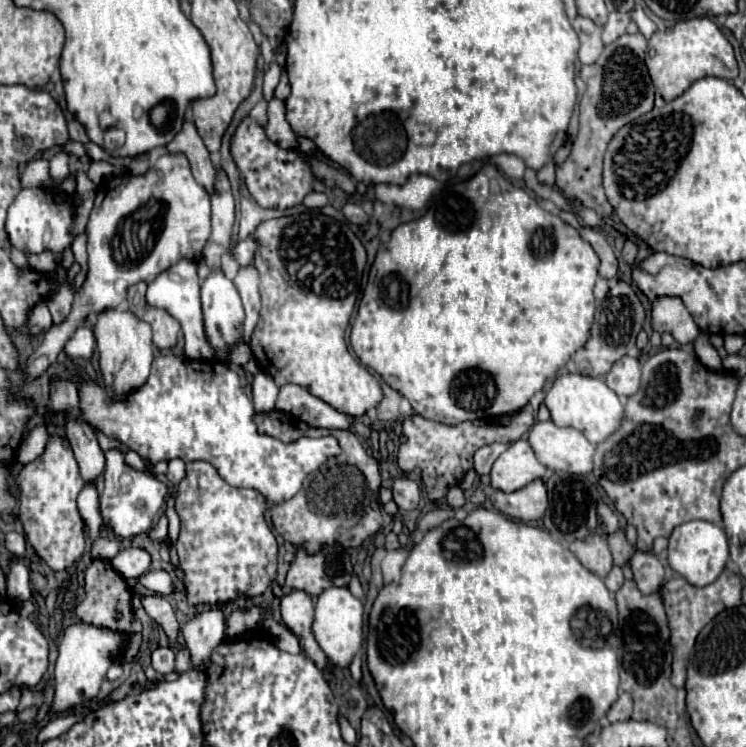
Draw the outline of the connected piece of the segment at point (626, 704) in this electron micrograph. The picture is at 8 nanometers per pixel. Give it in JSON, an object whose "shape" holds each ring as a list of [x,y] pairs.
{"shape":[[[623,691],[623,693],[619,695],[619,699],[611,705],[607,717],[609,717],[611,723],[615,723],[615,721],[625,721],[625,719],[631,717],[631,711],[633,711],[633,699],[631,699],[629,693]]]}

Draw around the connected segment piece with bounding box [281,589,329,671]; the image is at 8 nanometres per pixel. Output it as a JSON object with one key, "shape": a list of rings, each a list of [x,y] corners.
{"shape":[[[291,591],[281,599],[281,617],[283,623],[301,637],[303,651],[315,661],[315,665],[321,671],[329,669],[329,659],[323,653],[323,649],[317,645],[317,641],[311,635],[311,623],[313,623],[313,601],[311,595],[305,591]]]}

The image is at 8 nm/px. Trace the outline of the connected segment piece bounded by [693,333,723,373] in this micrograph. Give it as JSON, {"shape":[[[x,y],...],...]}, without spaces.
{"shape":[[[699,335],[697,339],[695,339],[695,353],[697,353],[697,357],[699,357],[699,361],[705,365],[705,367],[709,367],[711,371],[717,371],[717,373],[721,373],[723,371],[723,365],[721,365],[721,357],[717,355],[717,351],[709,345],[709,337],[707,335]]]}

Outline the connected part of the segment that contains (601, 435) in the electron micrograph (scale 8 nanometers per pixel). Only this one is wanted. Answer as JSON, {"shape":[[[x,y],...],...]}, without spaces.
{"shape":[[[565,373],[565,375],[559,375],[553,381],[551,389],[547,391],[543,403],[551,411],[551,421],[557,427],[575,427],[591,443],[605,441],[621,425],[623,403],[605,385],[605,381],[599,379],[599,377],[587,377],[587,375],[581,375],[581,373]]]}

